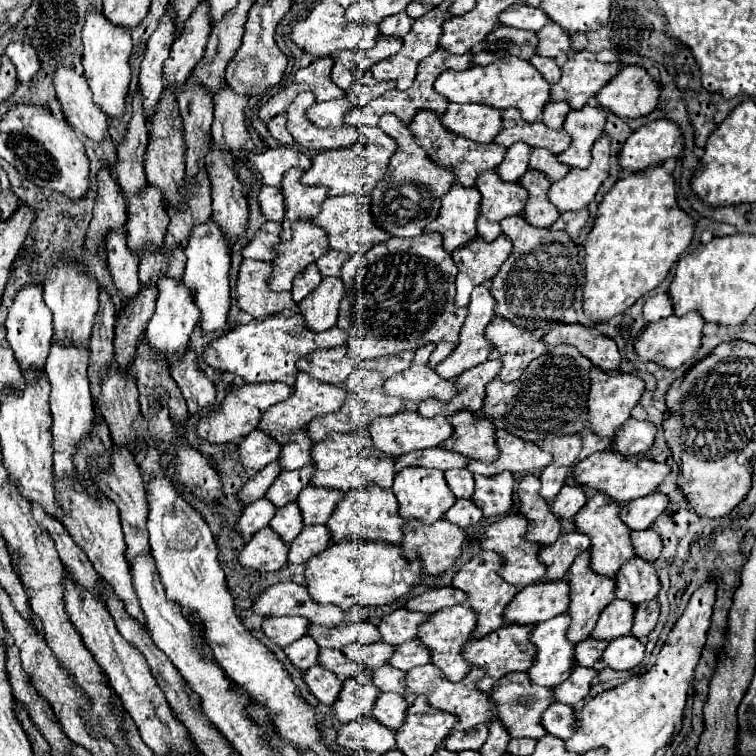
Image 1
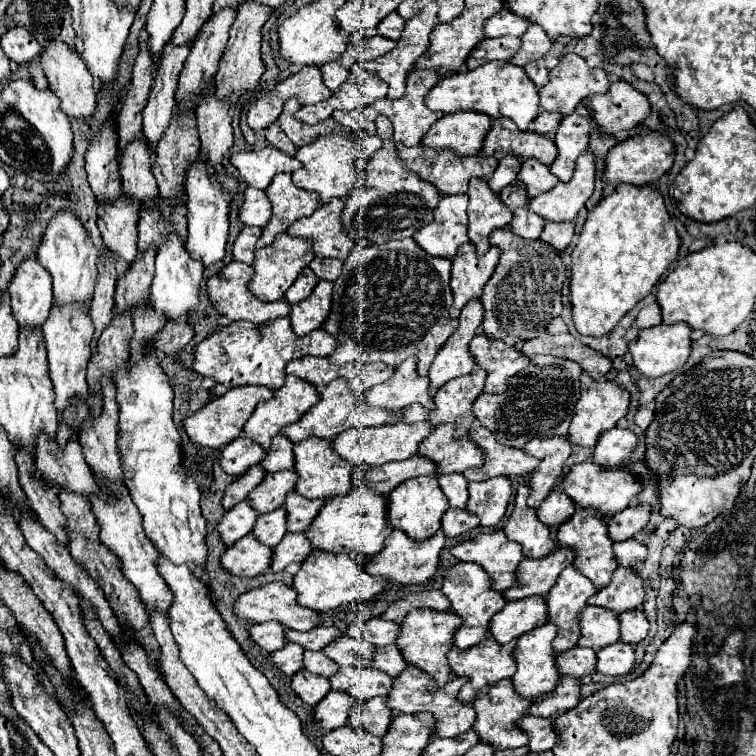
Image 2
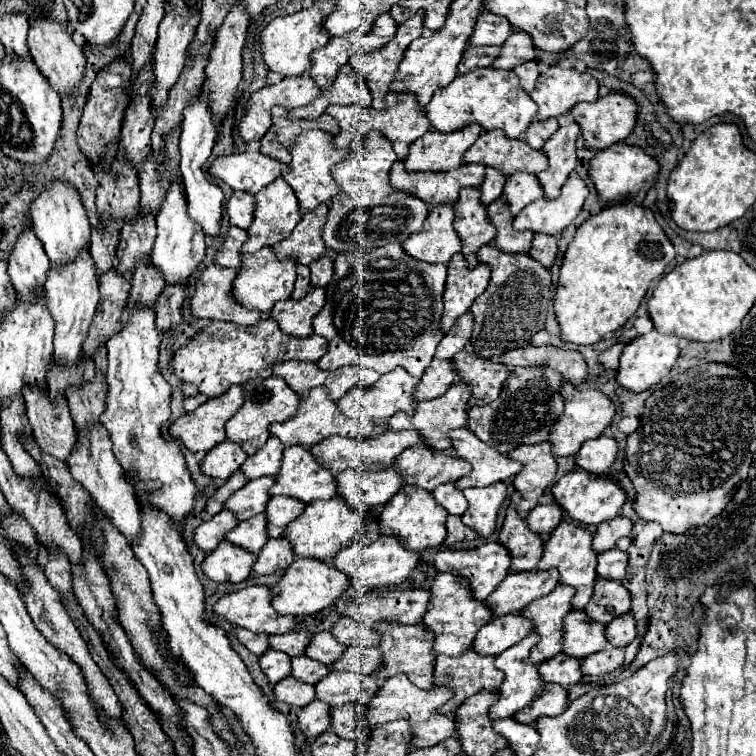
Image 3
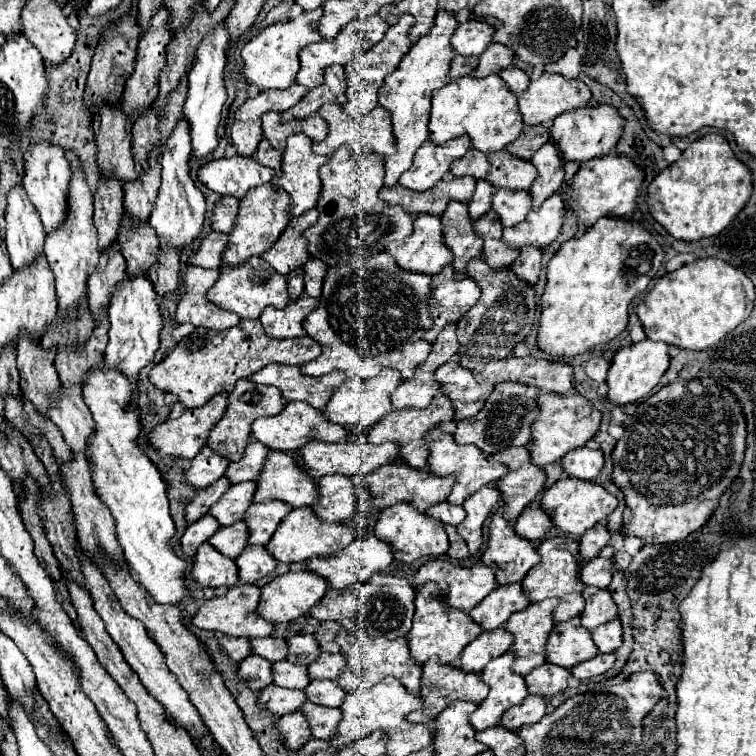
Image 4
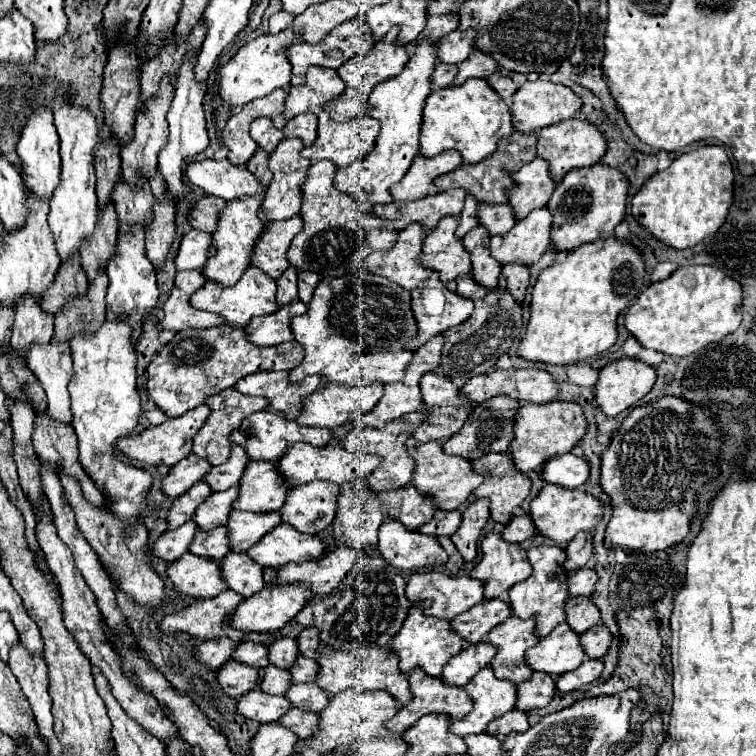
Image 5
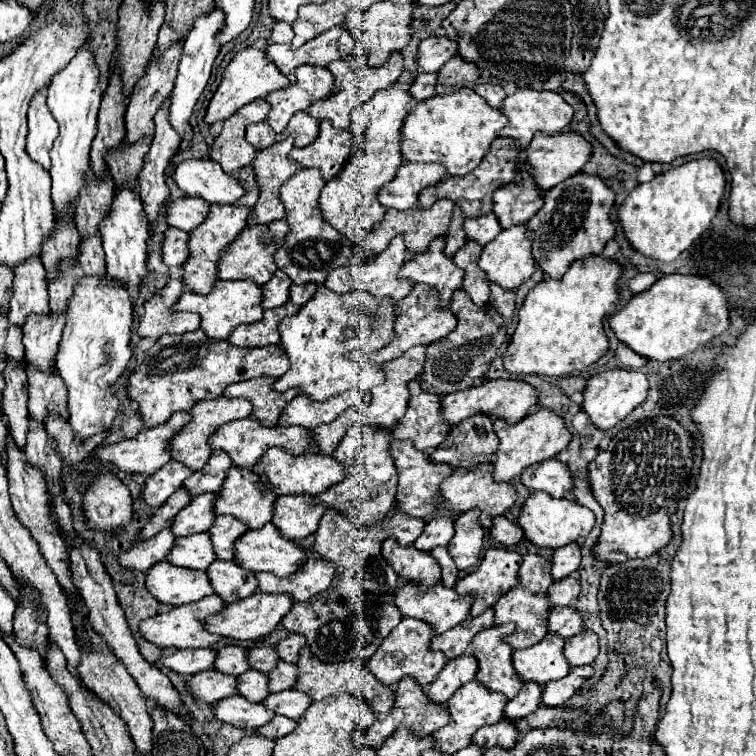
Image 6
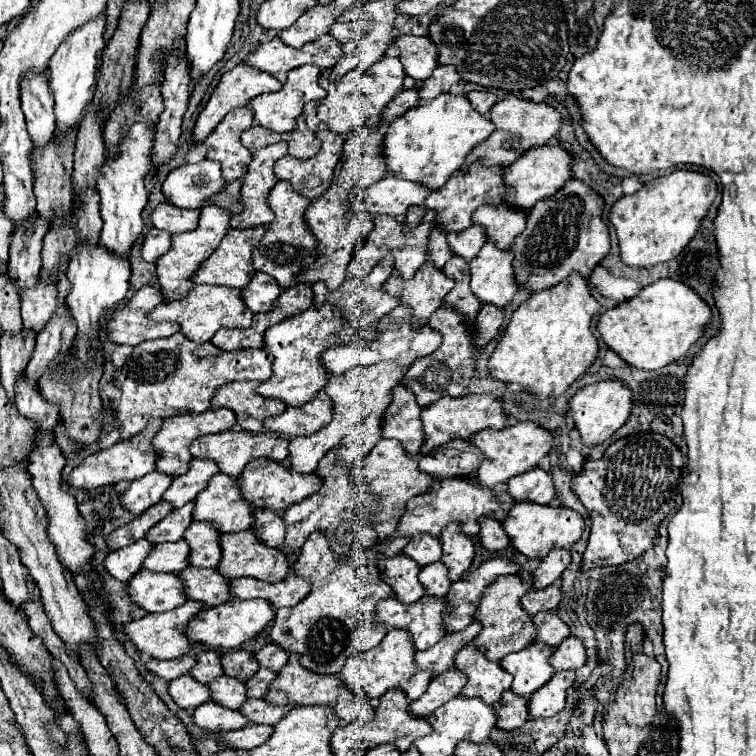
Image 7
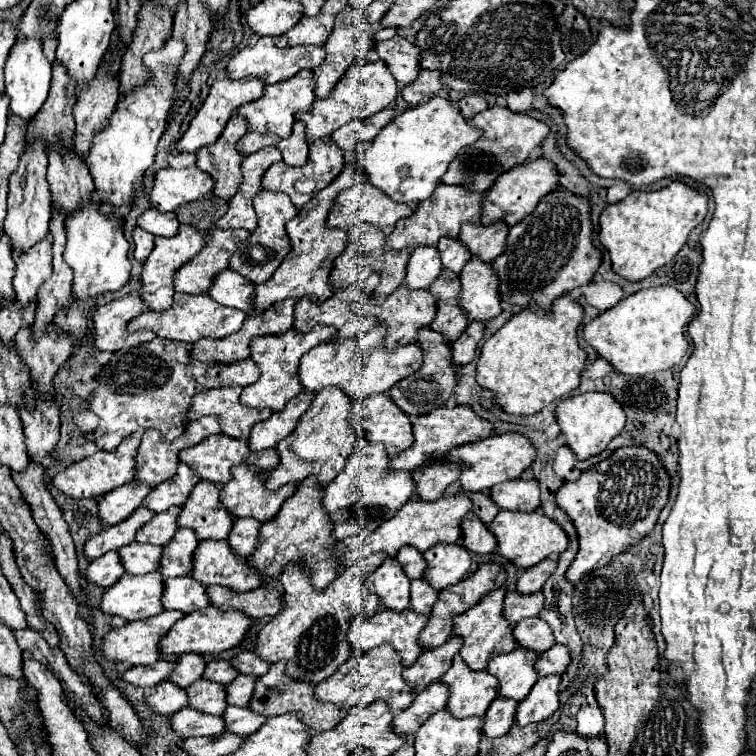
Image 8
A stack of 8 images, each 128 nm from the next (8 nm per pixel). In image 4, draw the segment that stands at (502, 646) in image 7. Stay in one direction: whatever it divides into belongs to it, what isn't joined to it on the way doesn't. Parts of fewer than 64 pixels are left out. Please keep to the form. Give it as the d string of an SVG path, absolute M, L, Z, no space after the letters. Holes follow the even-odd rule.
M566 536L548 538L538 546L538 554L542 560L534 568L530 568L528 576L522 580L524 592L528 592L530 602L540 602L544 598L558 596L562 602L554 610L556 622L564 622L574 616L580 616L580 610L584 610L584 596L582 596L584 582L578 576L580 576L580 568L584 566L584 558L578 552L578 540Z

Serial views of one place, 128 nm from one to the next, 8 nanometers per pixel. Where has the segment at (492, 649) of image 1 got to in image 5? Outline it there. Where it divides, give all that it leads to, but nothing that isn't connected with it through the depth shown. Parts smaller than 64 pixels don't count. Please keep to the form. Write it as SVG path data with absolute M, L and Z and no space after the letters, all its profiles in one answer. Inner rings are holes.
M414 668L410 672L408 680L410 680L410 690L412 690L414 698L392 720L388 720L386 726L394 734L404 734L408 730L408 726L412 726L424 714L432 714L432 712L438 712L440 714L442 712L442 714L450 714L452 720L460 720L460 718L464 718L472 710L472 700L464 692L464 688L452 688L450 684L446 686L440 676L428 676L422 668Z

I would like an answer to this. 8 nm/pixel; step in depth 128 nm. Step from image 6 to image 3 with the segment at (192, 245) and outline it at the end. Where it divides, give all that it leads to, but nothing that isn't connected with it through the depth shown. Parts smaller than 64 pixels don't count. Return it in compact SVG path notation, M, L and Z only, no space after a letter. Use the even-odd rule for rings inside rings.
M278 176L272 184L268 184L264 190L260 190L256 194L256 212L254 212L254 222L248 228L248 240L242 246L242 252L256 252L266 244L276 244L280 240L284 240L292 228L300 222L302 214L300 214L300 202L296 200L296 194L292 192L292 188L288 188L288 182Z

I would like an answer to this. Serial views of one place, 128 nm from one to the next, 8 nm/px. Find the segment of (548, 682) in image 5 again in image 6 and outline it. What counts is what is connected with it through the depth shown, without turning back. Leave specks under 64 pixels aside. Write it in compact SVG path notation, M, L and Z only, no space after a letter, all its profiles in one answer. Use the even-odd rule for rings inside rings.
M522 684L520 692L516 698L512 698L506 708L504 708L504 718L514 720L514 718L524 718L540 706L540 696L542 696L542 686L540 684Z

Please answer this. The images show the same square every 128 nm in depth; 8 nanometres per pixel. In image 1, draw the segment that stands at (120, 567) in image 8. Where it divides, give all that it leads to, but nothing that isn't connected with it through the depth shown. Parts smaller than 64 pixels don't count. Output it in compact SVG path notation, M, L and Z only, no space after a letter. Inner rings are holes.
M260 498L252 504L248 504L244 510L242 510L242 516L238 520L238 532L244 534L244 536L250 536L250 534L256 534L260 528L266 528L272 520L272 516L276 514L276 506L268 500L268 498Z

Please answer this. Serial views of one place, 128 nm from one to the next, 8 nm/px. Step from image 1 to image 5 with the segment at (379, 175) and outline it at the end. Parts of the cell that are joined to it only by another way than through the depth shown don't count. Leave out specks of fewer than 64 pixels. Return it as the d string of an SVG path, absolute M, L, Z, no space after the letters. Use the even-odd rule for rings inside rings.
M288 138L288 140L282 140L280 146L270 154L270 170L274 174L268 190L266 190L266 196L264 196L264 202L262 202L262 218L264 220L288 220L292 216L296 216L300 212L300 184L304 184L306 176L308 176L308 168L312 166L310 160L302 158L300 156L300 150L304 148L302 140L296 140L296 138Z

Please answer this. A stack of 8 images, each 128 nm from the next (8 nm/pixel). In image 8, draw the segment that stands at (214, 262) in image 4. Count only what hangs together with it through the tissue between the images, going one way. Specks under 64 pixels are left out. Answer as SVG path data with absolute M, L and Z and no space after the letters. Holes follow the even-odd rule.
M134 228L134 244L136 244L136 248L134 248L134 258L138 260L138 262L144 262L148 256L150 256L150 252L152 252L152 248L154 248L154 236L150 234L150 232L144 232L142 228Z

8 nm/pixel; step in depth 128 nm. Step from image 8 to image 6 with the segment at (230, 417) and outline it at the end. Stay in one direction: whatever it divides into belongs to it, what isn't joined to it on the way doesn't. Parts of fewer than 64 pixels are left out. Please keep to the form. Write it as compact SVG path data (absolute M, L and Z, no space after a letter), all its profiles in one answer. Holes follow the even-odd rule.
M252 378L244 382L236 382L224 390L224 396L228 398L246 398L252 402L254 412L252 416L260 420L264 426L276 426L280 412L286 406L286 400L282 398L280 392L272 388L276 380L272 378Z

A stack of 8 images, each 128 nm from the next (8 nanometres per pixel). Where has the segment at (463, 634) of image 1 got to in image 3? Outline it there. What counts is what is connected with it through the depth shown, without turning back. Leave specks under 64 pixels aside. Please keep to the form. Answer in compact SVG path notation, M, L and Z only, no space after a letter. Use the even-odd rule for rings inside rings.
M386 620L386 622L378 622L376 630L382 634L380 648L384 652L384 666L376 676L382 680L382 678L390 678L394 674L404 672L414 686L418 686L422 690L434 688L432 668L436 662L436 652L434 652L434 636L428 634L428 628L422 622L406 626L406 624L392 624Z

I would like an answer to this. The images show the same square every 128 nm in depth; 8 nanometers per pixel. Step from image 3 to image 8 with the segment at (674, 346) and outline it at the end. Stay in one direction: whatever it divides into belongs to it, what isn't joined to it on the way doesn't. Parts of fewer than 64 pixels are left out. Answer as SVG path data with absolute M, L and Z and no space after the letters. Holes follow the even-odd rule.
M588 392L562 400L556 408L556 420L562 432L566 434L566 444L582 460L602 452L608 446L608 442L622 432L626 424L624 410L620 408L620 404L616 404L614 396L608 396L608 392Z

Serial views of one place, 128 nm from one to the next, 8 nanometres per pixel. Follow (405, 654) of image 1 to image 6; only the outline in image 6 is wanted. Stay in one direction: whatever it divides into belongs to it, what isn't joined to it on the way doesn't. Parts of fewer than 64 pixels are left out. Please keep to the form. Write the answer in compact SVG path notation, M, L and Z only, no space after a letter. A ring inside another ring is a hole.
M278 662L278 666L272 672L268 672L270 692L280 692L280 690L286 690L286 688L292 688L296 684L296 676L298 676L296 664Z

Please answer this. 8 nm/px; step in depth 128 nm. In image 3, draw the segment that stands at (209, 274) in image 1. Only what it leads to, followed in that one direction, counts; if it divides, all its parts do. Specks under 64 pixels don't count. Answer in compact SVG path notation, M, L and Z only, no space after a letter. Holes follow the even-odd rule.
M200 92L196 102L184 110L184 120L182 120L182 136L180 136L180 172L186 184L186 202L188 202L188 216L200 224L202 232L206 238L214 240L220 234L222 228L222 200L224 192L218 184L210 180L206 174L206 160L212 154L214 142L216 142L216 126L208 114L208 104L204 104L204 94Z

